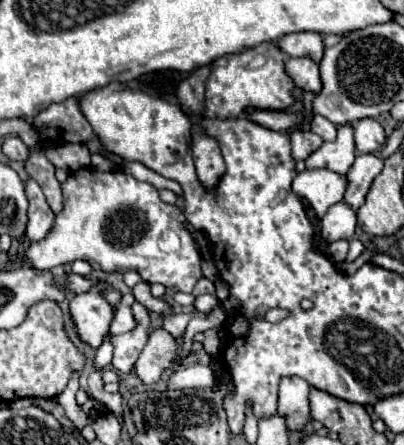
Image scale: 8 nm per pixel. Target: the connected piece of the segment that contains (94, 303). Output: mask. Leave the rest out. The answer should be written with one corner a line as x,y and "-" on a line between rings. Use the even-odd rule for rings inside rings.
99,282
97,288
93,288
91,292
79,294
69,302
69,312
77,328
77,334
91,348
101,346
103,336
109,330
109,324
113,320
113,310
107,304
107,300
103,300
101,296
103,288
107,288
107,284

